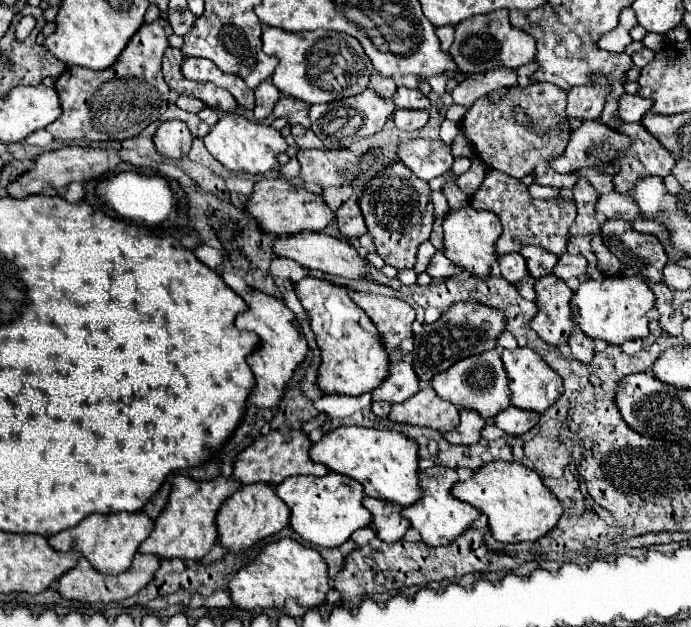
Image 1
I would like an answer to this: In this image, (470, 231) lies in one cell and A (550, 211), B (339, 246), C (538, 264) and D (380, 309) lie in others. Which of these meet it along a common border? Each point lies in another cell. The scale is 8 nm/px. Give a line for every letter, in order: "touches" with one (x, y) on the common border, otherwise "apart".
A: touches (497, 218)
B: apart
C: apart
D: apart

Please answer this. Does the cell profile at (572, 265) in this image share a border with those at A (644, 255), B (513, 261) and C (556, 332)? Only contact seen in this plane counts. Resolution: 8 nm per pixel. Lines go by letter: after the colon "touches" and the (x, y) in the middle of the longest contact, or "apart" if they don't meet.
A: apart
B: apart
C: touches (559, 277)

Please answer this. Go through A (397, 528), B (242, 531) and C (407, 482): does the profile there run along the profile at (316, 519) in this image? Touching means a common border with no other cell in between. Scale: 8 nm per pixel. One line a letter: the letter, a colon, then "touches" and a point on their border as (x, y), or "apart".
A: touches (367, 510)
B: touches (284, 503)
C: touches (351, 478)

